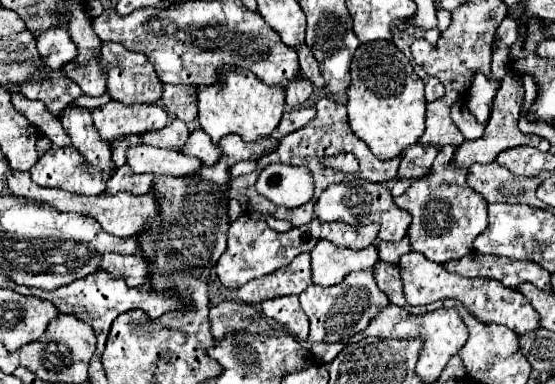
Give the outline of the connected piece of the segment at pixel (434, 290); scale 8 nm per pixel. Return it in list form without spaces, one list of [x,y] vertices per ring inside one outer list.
[[[411,251],[401,257],[399,261],[401,269],[401,281],[403,281],[403,293],[409,305],[427,305],[433,301],[445,301],[455,299],[465,305],[473,317],[479,317],[479,321],[485,323],[501,323],[509,327],[511,331],[525,335],[535,329],[539,329],[539,315],[531,307],[531,303],[515,289],[509,289],[493,279],[465,279],[459,275],[449,273],[443,265],[437,265],[429,259],[425,259],[421,253]]]

